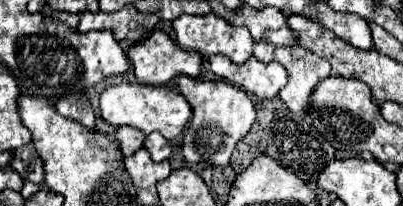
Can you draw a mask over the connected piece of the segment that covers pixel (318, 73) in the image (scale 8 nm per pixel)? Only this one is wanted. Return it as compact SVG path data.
M255 42L253 44L253 54L257 56L257 60L263 60L263 62L273 62L277 60L285 70L287 70L287 76L289 76L289 82L279 90L279 98L287 104L287 108L295 114L307 114L307 106L309 106L309 96L313 92L313 88L319 84L319 80L323 80L325 76L331 76L331 66L325 58L319 58L315 56L313 52L301 48L301 46L275 46L275 44L269 44L269 42Z

